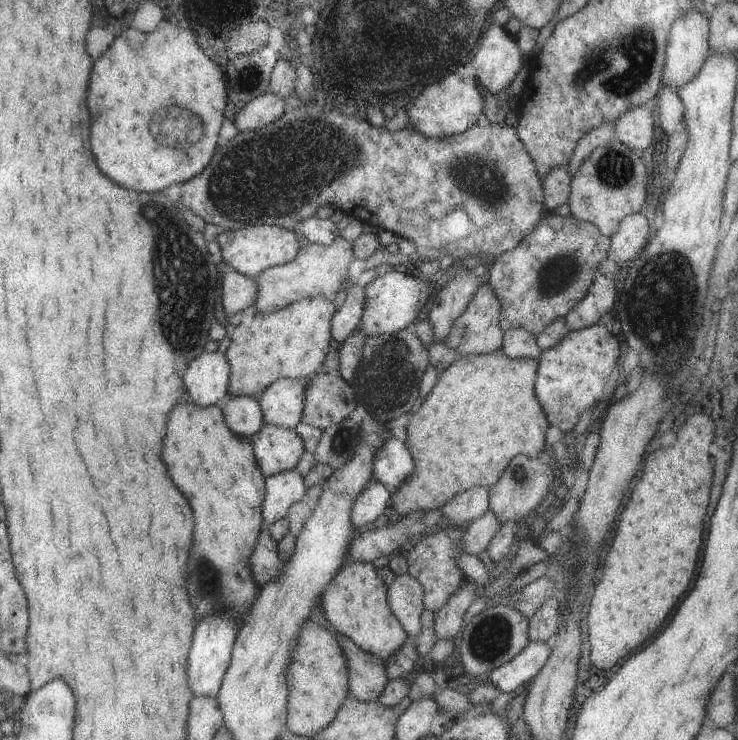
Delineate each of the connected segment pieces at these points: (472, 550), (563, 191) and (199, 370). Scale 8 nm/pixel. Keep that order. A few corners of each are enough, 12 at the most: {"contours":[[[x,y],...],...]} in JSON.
{"contours":[[[487,510],[469,522],[463,550],[479,556],[499,530],[497,514]],[[567,166],[551,168],[541,178],[543,208],[553,212],[571,194]],[[203,352],[183,384],[197,406],[229,396],[225,354]]]}

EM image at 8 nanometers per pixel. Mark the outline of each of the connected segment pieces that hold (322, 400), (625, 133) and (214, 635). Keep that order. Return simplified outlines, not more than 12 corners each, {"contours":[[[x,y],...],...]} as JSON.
{"contours":[[[337,372],[307,378],[301,424],[325,430],[355,402]],[[653,100],[613,122],[613,140],[645,152],[653,140]],[[197,622],[187,656],[193,696],[217,696],[231,662],[235,622]]]}

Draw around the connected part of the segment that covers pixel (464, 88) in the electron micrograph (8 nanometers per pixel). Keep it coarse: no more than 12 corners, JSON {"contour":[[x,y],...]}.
{"contour":[[457,74],[409,104],[413,132],[441,140],[467,132],[483,110],[473,80]]}

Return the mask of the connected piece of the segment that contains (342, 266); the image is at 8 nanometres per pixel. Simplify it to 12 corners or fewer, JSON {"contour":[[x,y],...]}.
{"contour":[[303,242],[257,282],[257,312],[297,300],[333,302],[355,260],[351,242]]}

